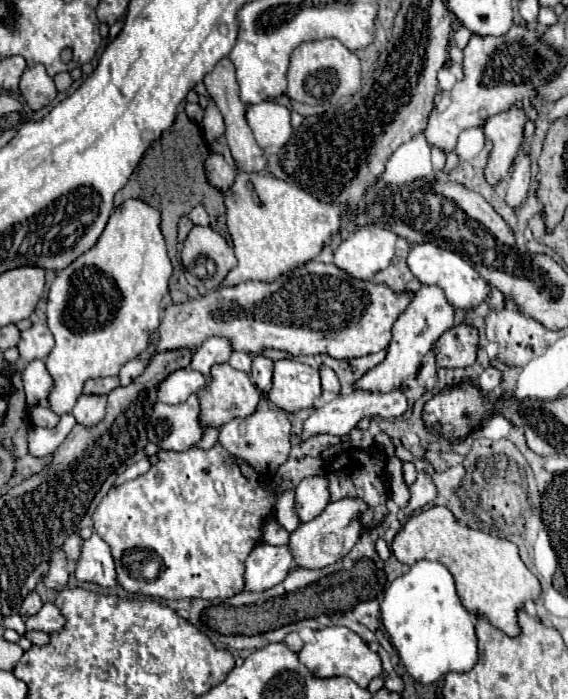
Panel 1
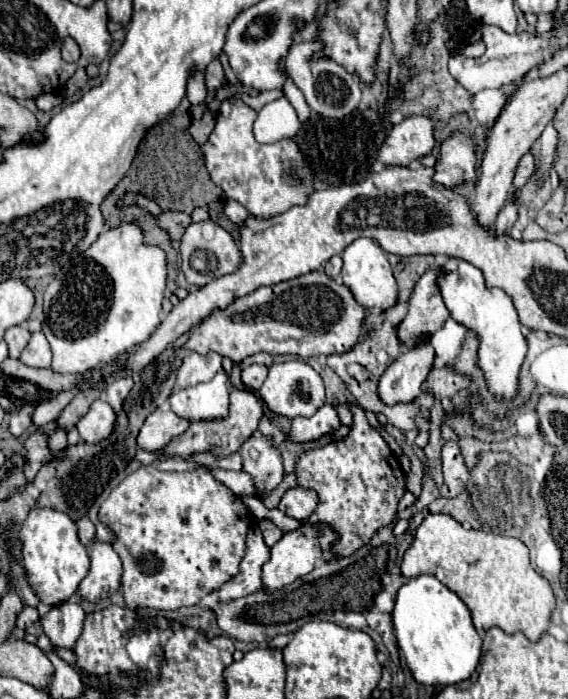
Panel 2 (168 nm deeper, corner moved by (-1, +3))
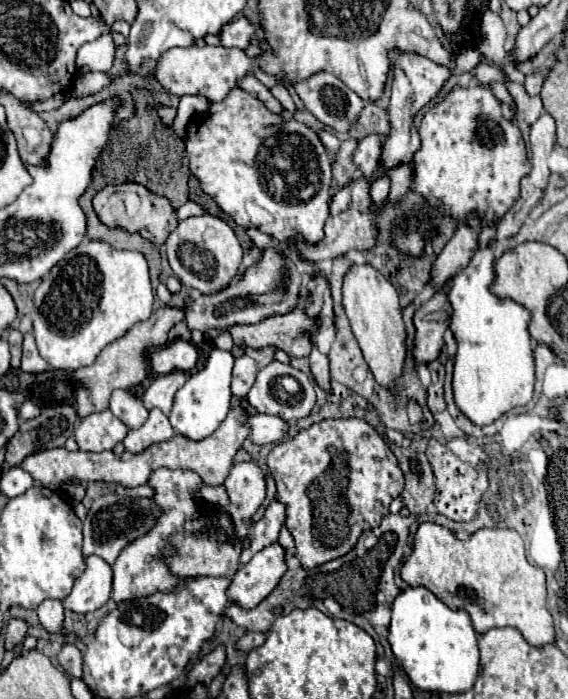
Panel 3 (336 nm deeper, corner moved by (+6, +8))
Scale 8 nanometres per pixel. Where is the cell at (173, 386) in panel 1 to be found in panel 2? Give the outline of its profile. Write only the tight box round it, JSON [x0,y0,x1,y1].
[169,369,229,421]

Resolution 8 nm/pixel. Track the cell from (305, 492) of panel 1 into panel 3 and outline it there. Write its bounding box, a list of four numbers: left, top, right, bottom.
[240,498,286,566]

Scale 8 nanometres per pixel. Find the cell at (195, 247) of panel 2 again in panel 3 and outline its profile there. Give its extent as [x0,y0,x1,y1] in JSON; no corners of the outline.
[166,214,242,294]

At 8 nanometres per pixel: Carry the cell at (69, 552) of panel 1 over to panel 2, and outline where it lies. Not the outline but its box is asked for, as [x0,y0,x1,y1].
[77,517,95,545]

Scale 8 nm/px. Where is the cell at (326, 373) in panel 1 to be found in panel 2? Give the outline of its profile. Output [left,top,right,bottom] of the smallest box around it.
[295,407,405,559]

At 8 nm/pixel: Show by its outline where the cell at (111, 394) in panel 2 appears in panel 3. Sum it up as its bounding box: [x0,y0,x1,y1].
[110,390,148,428]

